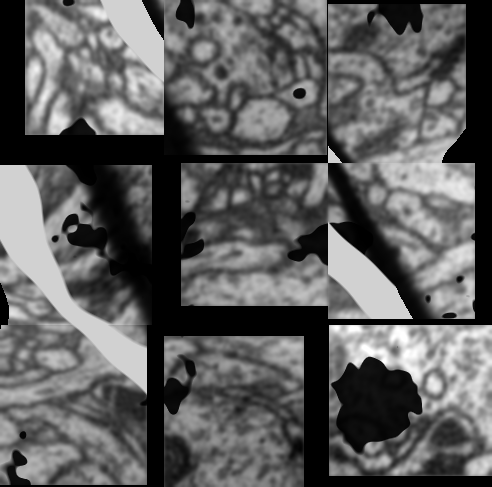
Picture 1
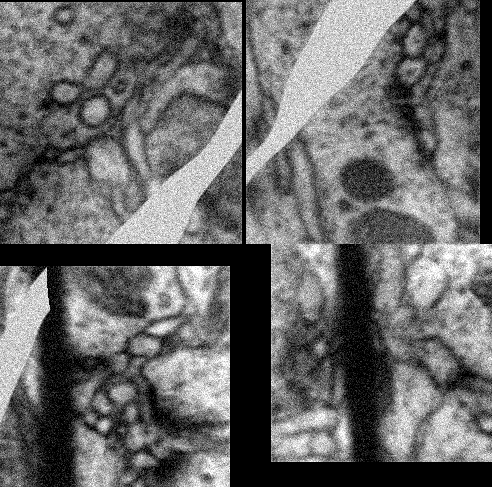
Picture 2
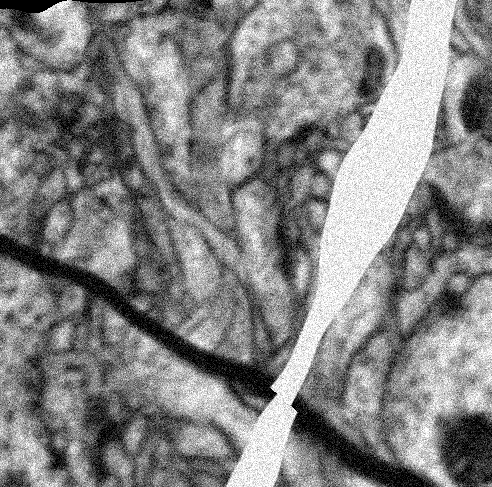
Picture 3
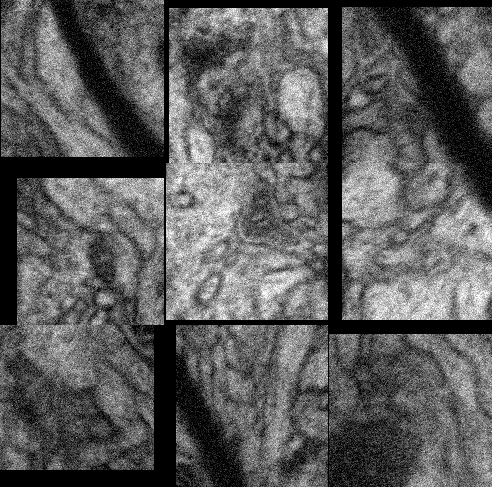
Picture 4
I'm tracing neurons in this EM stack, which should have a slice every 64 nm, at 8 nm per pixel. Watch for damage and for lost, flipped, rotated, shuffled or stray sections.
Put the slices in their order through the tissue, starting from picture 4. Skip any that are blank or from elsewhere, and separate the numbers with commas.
4, 1, 3, 2

